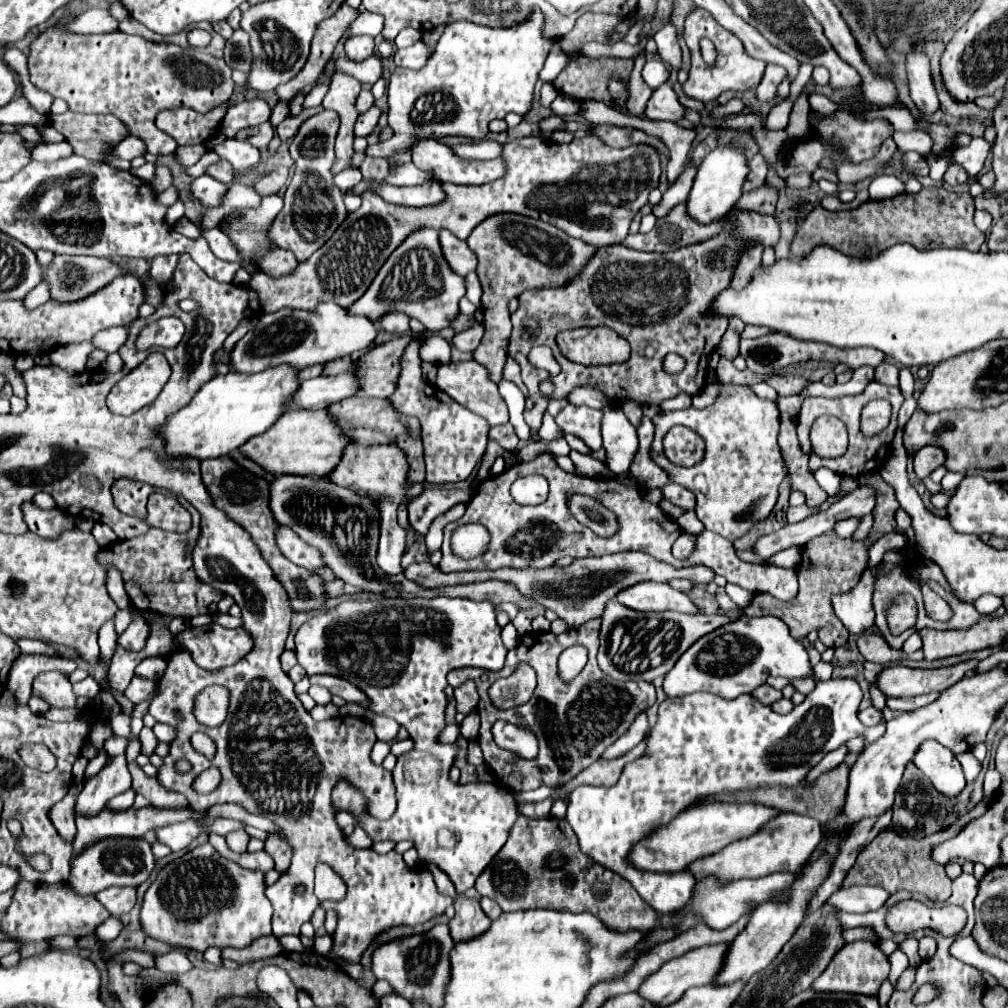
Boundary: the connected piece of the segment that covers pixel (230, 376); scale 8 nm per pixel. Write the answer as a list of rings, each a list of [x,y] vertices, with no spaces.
[[[278,365],[254,375],[228,371],[226,375],[218,375],[204,383],[202,389],[192,397],[190,405],[170,415],[164,427],[158,429],[158,433],[162,433],[168,441],[166,453],[172,457],[188,455],[200,461],[222,457],[244,445],[250,437],[268,431],[284,415],[290,399],[300,387],[298,373],[300,369],[292,365]]]

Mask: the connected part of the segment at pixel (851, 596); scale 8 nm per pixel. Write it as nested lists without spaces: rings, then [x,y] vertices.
[[[866,569],[862,573],[860,583],[846,595],[836,595],[832,599],[832,607],[838,619],[848,627],[852,635],[860,635],[874,625],[874,609],[872,609],[872,587],[876,581],[876,569]]]

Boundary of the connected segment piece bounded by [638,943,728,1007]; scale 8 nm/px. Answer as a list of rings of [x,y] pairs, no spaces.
[[[718,943],[718,945],[704,945],[704,947],[698,947],[698,949],[692,949],[692,951],[684,953],[682,957],[670,959],[668,963],[664,963],[656,973],[652,973],[642,983],[638,995],[642,995],[644,999],[648,999],[648,1001],[652,1001],[654,1005],[660,1005],[660,1007],[672,1005],[672,1003],[676,1003],[684,995],[686,989],[714,983],[716,975],[722,969],[726,951],[728,951],[728,943]]]

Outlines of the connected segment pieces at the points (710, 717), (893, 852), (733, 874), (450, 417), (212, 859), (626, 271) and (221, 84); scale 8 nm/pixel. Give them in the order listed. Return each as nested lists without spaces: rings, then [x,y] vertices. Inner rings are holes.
[[[828,679],[828,681],[818,681],[816,687],[814,687],[814,691],[812,691],[800,705],[796,705],[790,713],[786,713],[786,715],[774,713],[768,705],[762,705],[762,703],[756,701],[752,695],[740,695],[740,697],[736,697],[736,699],[732,699],[732,701],[722,699],[722,697],[716,697],[716,695],[712,695],[712,693],[692,693],[692,695],[684,695],[684,697],[678,697],[678,699],[664,699],[664,701],[660,703],[660,709],[658,709],[658,721],[656,721],[656,725],[650,729],[650,733],[648,733],[648,737],[646,737],[646,751],[642,753],[642,757],[638,757],[636,761],[624,765],[624,771],[622,771],[618,783],[616,783],[614,787],[610,787],[610,789],[606,789],[606,787],[594,787],[594,785],[582,785],[582,787],[578,787],[578,789],[570,795],[570,799],[568,799],[570,809],[568,809],[568,813],[566,813],[566,819],[570,821],[570,825],[572,825],[572,829],[574,829],[576,837],[578,837],[580,849],[582,849],[588,857],[592,857],[596,863],[600,863],[600,865],[604,865],[606,869],[612,869],[612,871],[616,871],[618,875],[622,875],[624,879],[628,879],[628,881],[632,883],[632,887],[640,893],[640,897],[642,897],[654,911],[658,911],[660,915],[666,915],[666,913],[672,913],[672,911],[680,911],[680,909],[690,901],[690,897],[692,897],[692,889],[694,889],[694,883],[696,883],[696,879],[692,877],[692,873],[688,873],[686,869],[684,869],[684,871],[676,871],[676,873],[638,871],[638,869],[628,861],[630,849],[632,849],[636,843],[640,843],[642,837],[648,837],[654,829],[658,829],[660,825],[666,825],[666,823],[672,821],[678,813],[682,813],[684,809],[696,805],[698,801],[702,801],[702,799],[706,799],[706,797],[710,797],[710,795],[724,793],[724,791],[754,791],[754,789],[758,789],[758,787],[774,787],[774,785],[780,785],[780,787],[796,787],[796,785],[802,785],[802,783],[804,783],[804,777],[810,773],[812,765],[816,765],[828,751],[832,751],[832,749],[844,745],[844,743],[850,741],[852,737],[864,737],[866,743],[874,743],[878,737],[882,737],[885,733],[886,720],[883,719],[882,723],[875,727],[866,727],[866,725],[862,725],[860,719],[858,719],[858,715],[856,715],[856,713],[858,713],[860,701],[862,701],[862,691],[860,691],[860,687],[858,687],[858,683],[856,683],[854,679]]]
[[[884,830],[858,855],[856,865],[848,871],[844,879],[844,887],[872,885],[872,887],[884,887],[888,893],[906,889],[906,891],[922,893],[932,901],[946,901],[950,897],[952,879],[948,879],[944,865],[936,865],[936,861],[932,861],[934,845],[942,843],[944,839],[948,837],[942,837],[942,839],[928,837],[920,841],[916,839],[916,845],[914,845],[914,839],[900,837],[893,831]]]
[[[782,813],[776,819],[768,821],[758,833],[754,833],[748,839],[730,843],[724,847],[720,853],[702,857],[694,861],[688,869],[700,875],[716,875],[722,881],[734,881],[734,879],[744,879],[744,877],[766,877],[776,871],[788,871],[788,873],[798,873],[810,855],[814,853],[816,845],[822,841],[822,825],[816,819],[810,819],[806,815],[796,815],[796,813]]]
[[[410,343],[410,347],[406,349],[402,357],[400,381],[390,399],[398,413],[420,417],[420,439],[424,445],[426,481],[430,485],[458,483],[458,481],[464,481],[472,473],[476,463],[486,453],[490,425],[488,421],[484,421],[484,417],[472,413],[470,409],[456,405],[456,401],[452,401],[440,389],[434,389],[432,393],[428,393],[428,383],[422,379],[422,371],[420,371],[418,351],[420,347],[416,343]]]
[[[204,843],[180,859],[168,863],[158,871],[156,881],[144,895],[140,921],[142,929],[158,941],[164,941],[172,947],[182,949],[196,949],[204,951],[208,947],[246,947],[256,937],[270,935],[270,919],[272,919],[272,905],[264,895],[264,873],[244,869],[226,857],[222,857],[210,843]]]
[[[732,209],[726,217],[720,219],[724,223],[724,229],[720,231],[720,235],[696,243],[696,245],[688,245],[676,251],[668,251],[668,253],[656,253],[656,255],[646,255],[644,251],[634,251],[628,249],[624,245],[608,245],[608,247],[600,247],[596,251],[596,255],[592,257],[592,261],[584,267],[584,271],[568,285],[564,285],[562,289],[530,289],[526,293],[522,293],[518,297],[520,307],[516,313],[512,313],[512,337],[510,337],[510,349],[508,355],[514,357],[520,367],[522,367],[522,381],[528,387],[528,401],[534,400],[534,406],[529,410],[525,409],[524,419],[532,429],[538,429],[542,424],[542,415],[547,410],[548,398],[542,397],[540,393],[540,383],[550,379],[554,385],[552,397],[556,399],[564,399],[574,387],[580,385],[596,385],[600,389],[604,389],[604,393],[608,397],[612,397],[612,401],[616,405],[620,405],[626,397],[636,399],[642,405],[660,405],[666,399],[676,397],[680,391],[688,391],[690,395],[696,395],[702,391],[704,387],[704,375],[708,369],[708,355],[718,347],[722,333],[728,327],[728,319],[726,317],[714,317],[712,321],[704,319],[702,315],[708,311],[708,305],[712,305],[712,297],[716,297],[716,293],[722,293],[724,289],[728,289],[730,279],[732,279],[732,269],[736,267],[740,255],[750,247],[750,245],[762,245],[762,247],[776,247],[778,239],[780,239],[780,223],[774,215],[762,215],[756,211],[744,211],[744,209]],[[582,325],[608,325],[612,329],[616,329],[618,335],[624,335],[624,339],[628,339],[628,343],[632,345],[632,353],[630,359],[620,363],[620,365],[576,365],[572,361],[568,361],[566,357],[562,357],[558,345],[556,345],[556,333],[558,331],[566,331],[572,327],[582,327]],[[536,345],[546,345],[552,349],[558,365],[560,365],[560,373],[558,375],[550,375],[548,371],[536,369],[530,361],[528,361],[528,351]],[[668,353],[678,353],[680,357],[684,357],[686,365],[680,373],[670,375],[664,371],[664,357]]]
[[[64,17],[34,39],[28,53],[28,71],[34,87],[64,99],[72,111],[112,113],[122,119],[130,131],[142,137],[150,153],[170,155],[179,146],[155,125],[156,115],[170,107],[192,107],[206,113],[234,95],[232,69],[224,59],[216,59],[200,49],[152,43],[144,37],[112,31],[104,35],[78,35],[66,29],[74,17]],[[210,57],[210,88],[206,87]]]

